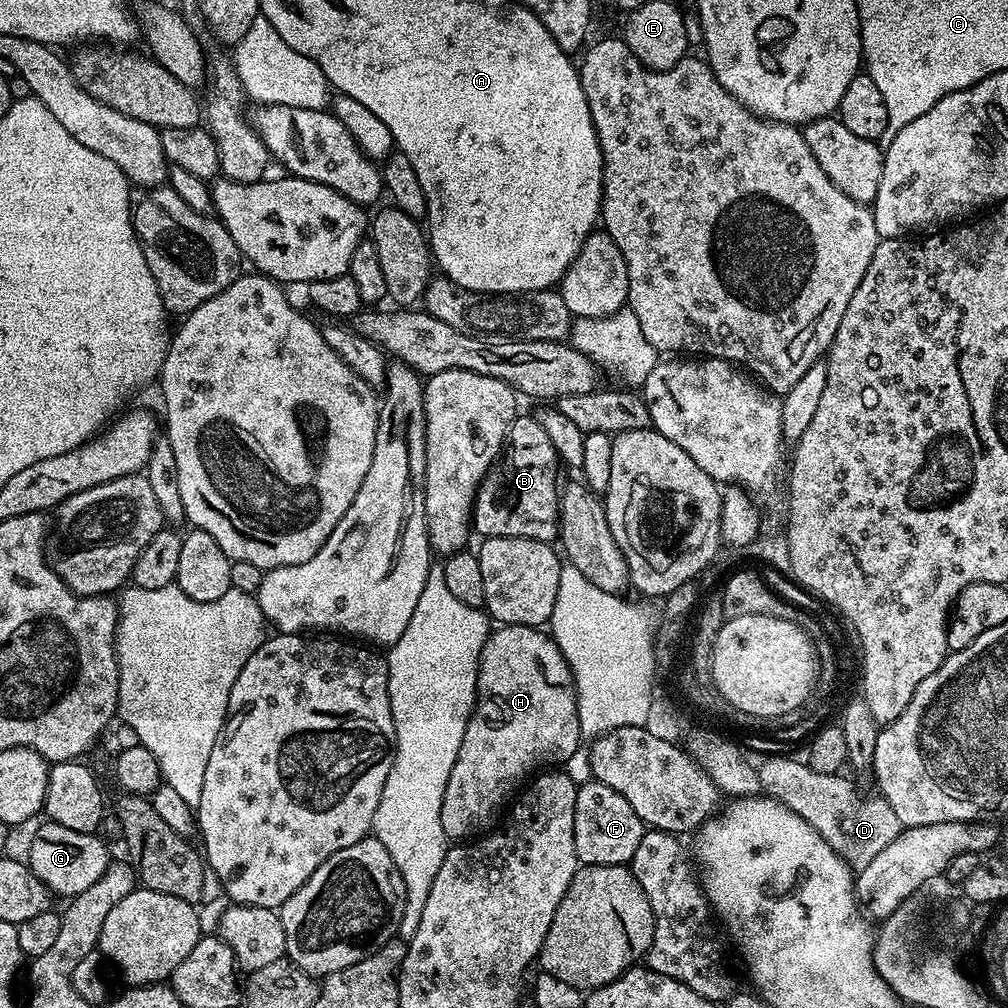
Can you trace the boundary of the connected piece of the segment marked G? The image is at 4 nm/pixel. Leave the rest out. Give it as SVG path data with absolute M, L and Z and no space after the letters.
M44 822L28 848L26 863L33 874L57 897L77 896L82 894L82 890L94 886L94 882L98 882L98 878L102 878L102 874L108 869L108 848L98 837L99 835L90 832L66 830L66 826Z

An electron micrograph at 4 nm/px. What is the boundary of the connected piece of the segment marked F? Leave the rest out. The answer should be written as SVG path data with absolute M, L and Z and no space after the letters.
M595 778L576 789L574 802L574 850L581 865L614 866L627 865L642 842L646 826L634 812L634 806L618 790L598 782Z

